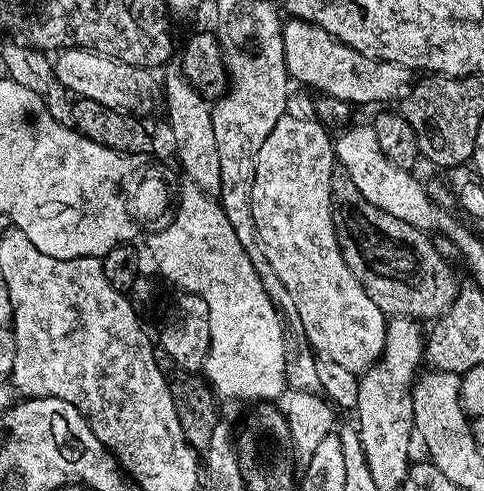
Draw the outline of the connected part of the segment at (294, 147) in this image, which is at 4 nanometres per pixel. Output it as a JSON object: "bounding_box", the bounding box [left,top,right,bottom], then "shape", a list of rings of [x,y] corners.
{"bounding_box":[252,115,386,371],"shape":[[[292,115],[278,119],[255,159],[252,177],[254,222],[266,258],[294,299],[308,345],[317,354],[336,361],[342,367],[364,371],[379,358],[384,348],[386,317],[372,303],[370,295],[366,295],[364,287],[344,262],[344,252],[340,250],[332,218],[333,172],[334,141],[331,136],[328,138],[327,131],[318,122]]]}

